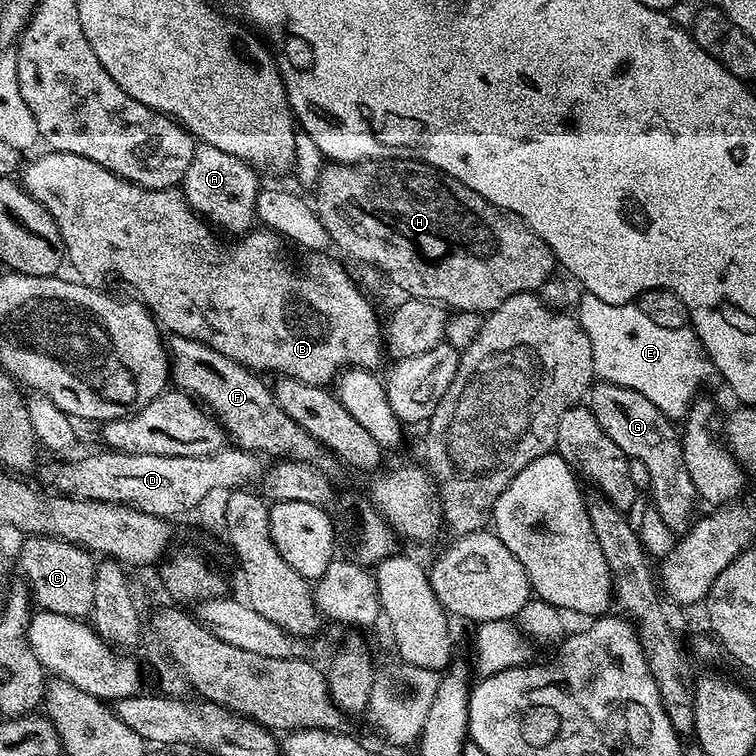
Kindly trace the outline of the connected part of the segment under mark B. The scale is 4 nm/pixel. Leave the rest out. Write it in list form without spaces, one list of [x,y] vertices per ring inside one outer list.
[[[44,150],[41,156],[36,156],[29,164],[27,161],[23,165],[18,180],[25,191],[53,216],[54,222],[57,223],[57,229],[60,231],[63,255],[66,257],[67,263],[72,263],[73,270],[77,272],[75,275],[78,277],[79,283],[100,286],[103,285],[104,276],[117,276],[122,283],[129,284],[141,296],[137,297],[142,301],[144,307],[156,317],[156,323],[165,333],[172,336],[185,336],[191,340],[202,342],[206,346],[218,350],[218,354],[226,354],[226,358],[234,358],[234,362],[244,364],[257,374],[277,372],[275,375],[280,378],[321,386],[331,385],[340,376],[342,370],[351,368],[376,370],[379,364],[386,360],[382,320],[376,317],[375,306],[360,293],[359,286],[348,277],[347,270],[336,260],[312,258],[305,272],[295,272],[290,265],[276,260],[276,255],[280,252],[280,240],[276,237],[279,235],[272,230],[249,231],[247,234],[233,239],[233,244],[226,248],[220,244],[220,240],[215,236],[216,232],[210,227],[208,220],[192,211],[179,187],[163,188],[162,190],[143,188],[134,182],[124,180],[121,176],[115,176],[110,170],[106,170],[106,166],[98,166],[98,162],[90,162],[90,158],[82,158],[82,154]]]

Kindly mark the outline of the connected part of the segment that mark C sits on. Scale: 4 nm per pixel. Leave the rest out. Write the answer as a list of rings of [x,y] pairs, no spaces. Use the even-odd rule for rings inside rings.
[[[25,535],[20,544],[20,568],[31,599],[43,611],[84,618],[92,611],[97,561],[79,544],[57,536]]]

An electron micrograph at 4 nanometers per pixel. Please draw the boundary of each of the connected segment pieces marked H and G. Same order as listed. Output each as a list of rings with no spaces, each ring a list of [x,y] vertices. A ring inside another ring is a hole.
[[[364,160],[360,164],[325,163],[321,170],[320,181],[314,191],[314,197],[316,197],[315,210],[320,215],[322,226],[326,226],[333,245],[337,249],[340,247],[350,259],[361,260],[362,263],[377,268],[382,275],[388,276],[389,282],[394,287],[404,291],[405,297],[413,300],[433,300],[434,303],[442,304],[449,310],[457,308],[460,312],[487,314],[493,312],[498,306],[502,306],[502,302],[506,302],[506,298],[514,294],[539,293],[544,285],[553,279],[552,271],[557,271],[558,268],[556,255],[552,253],[550,246],[546,246],[546,242],[542,242],[542,238],[538,238],[538,234],[530,230],[525,220],[518,218],[513,212],[504,212],[498,206],[494,206],[494,202],[486,202],[482,194],[470,190],[470,186],[458,182],[458,178],[448,176],[445,172],[437,172],[435,168],[417,160]]]
[[[593,383],[586,393],[586,407],[598,418],[598,426],[609,436],[618,450],[628,455],[629,460],[646,462],[650,474],[650,486],[647,491],[652,495],[654,510],[659,513],[662,522],[672,529],[673,533],[683,534],[688,531],[693,519],[698,497],[694,482],[686,470],[684,451],[680,445],[681,433],[668,421],[663,407],[638,390],[630,390],[617,384]]]

